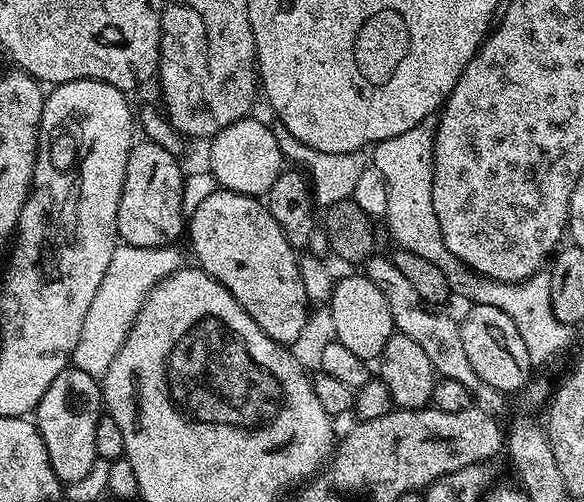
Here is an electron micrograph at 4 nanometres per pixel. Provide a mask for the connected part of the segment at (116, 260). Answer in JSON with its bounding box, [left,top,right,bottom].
[72,243,183,378]

